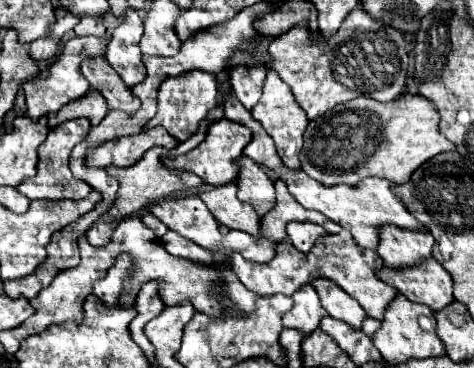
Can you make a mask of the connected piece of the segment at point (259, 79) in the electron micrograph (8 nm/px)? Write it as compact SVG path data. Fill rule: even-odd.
M237 66L229 74L235 96L245 108L253 108L261 100L263 92L263 80L265 80L265 70L263 68L245 68Z

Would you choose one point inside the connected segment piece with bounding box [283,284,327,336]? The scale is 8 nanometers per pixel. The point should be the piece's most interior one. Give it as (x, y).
(304, 316)

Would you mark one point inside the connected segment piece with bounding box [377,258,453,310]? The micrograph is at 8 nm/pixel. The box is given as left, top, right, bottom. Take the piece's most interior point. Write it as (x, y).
(427, 283)

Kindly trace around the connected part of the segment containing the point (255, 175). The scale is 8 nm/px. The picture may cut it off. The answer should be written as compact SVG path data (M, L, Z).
M243 156L239 160L239 200L249 202L259 218L263 218L275 206L275 188L273 182L267 178L263 168Z

